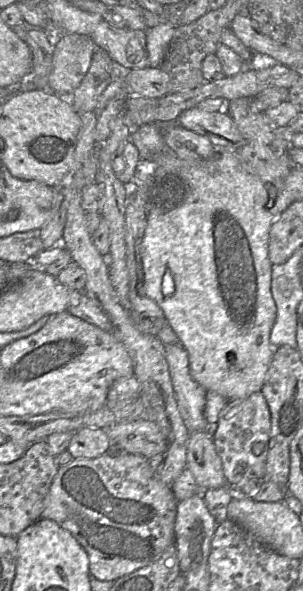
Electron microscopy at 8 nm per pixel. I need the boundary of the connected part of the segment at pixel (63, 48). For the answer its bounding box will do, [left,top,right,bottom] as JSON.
[47,34,96,97]

